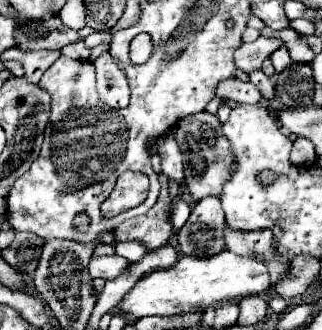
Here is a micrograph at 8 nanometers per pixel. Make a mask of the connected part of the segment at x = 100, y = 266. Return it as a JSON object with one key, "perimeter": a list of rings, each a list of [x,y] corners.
{"perimeter":[[[113,254],[113,256],[93,256],[89,262],[89,274],[91,278],[103,278],[103,280],[113,280],[119,276],[123,270],[127,270],[129,260]]]}

